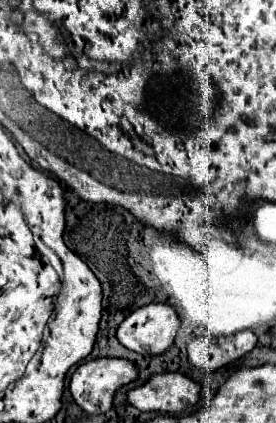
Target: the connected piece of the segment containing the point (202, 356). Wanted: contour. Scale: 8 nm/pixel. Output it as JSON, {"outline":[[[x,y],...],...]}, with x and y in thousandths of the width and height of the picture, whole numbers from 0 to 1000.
{"outline":[[[913,783],[855,787],[848,797],[725,797],[681,811],[681,853],[688,863],[783,882],[790,872],[833,863],[855,849],[877,849],[928,820],[928,792]]]}

